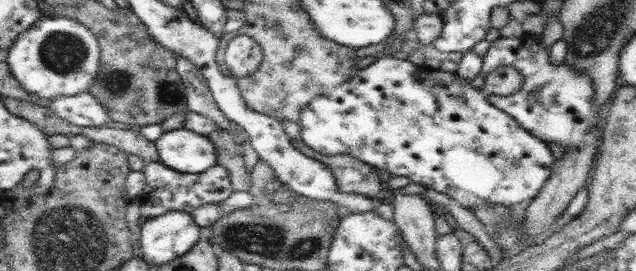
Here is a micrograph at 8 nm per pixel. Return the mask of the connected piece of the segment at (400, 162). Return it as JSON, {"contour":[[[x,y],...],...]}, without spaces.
{"contour":[[[388,51],[387,57],[378,56],[371,65],[359,69],[349,81],[341,84],[330,96],[319,96],[309,101],[309,104],[303,107],[299,126],[301,128],[302,141],[321,154],[327,156],[335,156],[337,154],[347,154],[355,156],[357,160],[365,162],[377,168],[378,171],[388,171],[391,175],[407,176],[415,184],[423,184],[427,188],[437,190],[448,194],[449,198],[456,200],[463,208],[474,211],[477,206],[513,206],[513,204],[521,204],[521,202],[530,202],[535,196],[541,192],[541,188],[545,186],[553,164],[556,160],[549,149],[548,143],[537,136],[533,136],[515,120],[509,116],[507,112],[503,112],[500,108],[494,107],[488,100],[488,97],[473,87],[471,81],[461,79],[457,72],[445,72],[441,69],[429,69],[425,66],[416,65],[407,60],[404,55],[393,55]]]}

